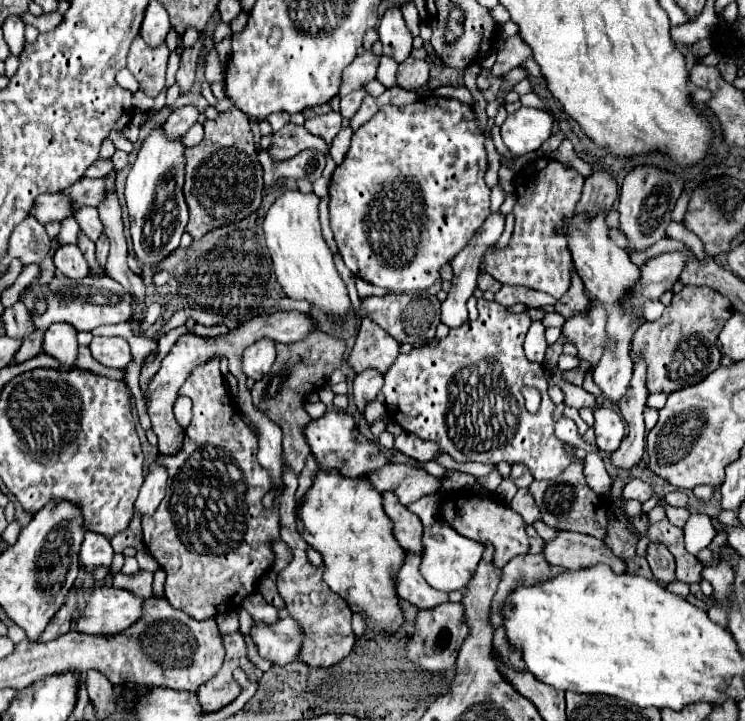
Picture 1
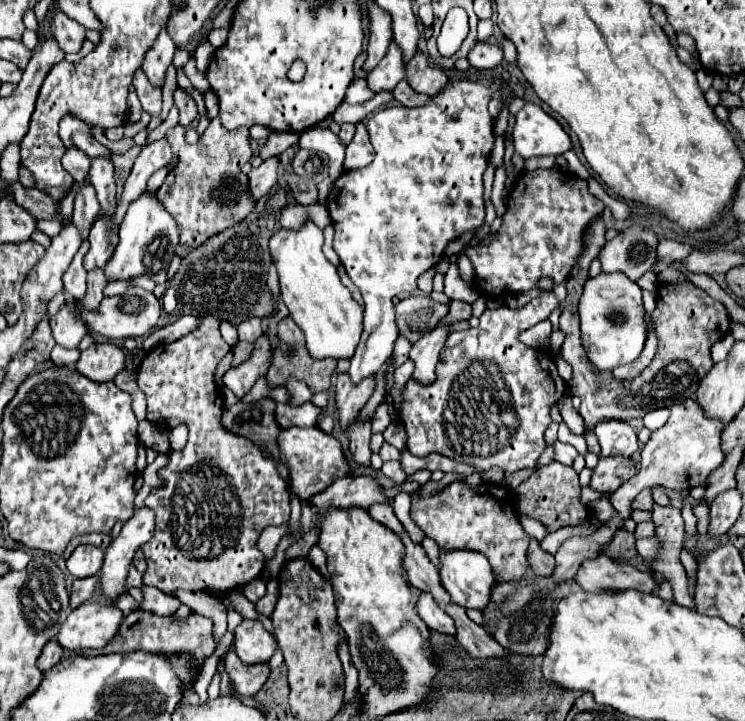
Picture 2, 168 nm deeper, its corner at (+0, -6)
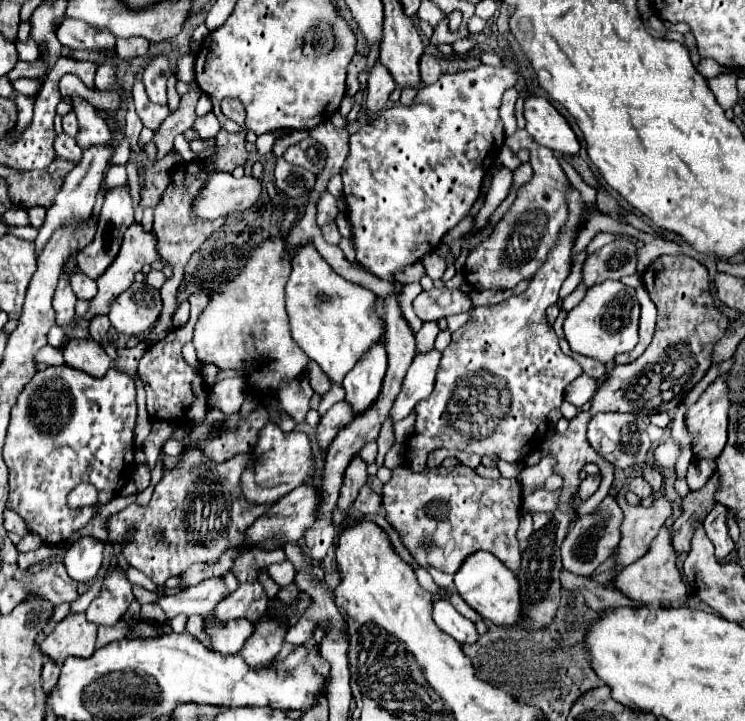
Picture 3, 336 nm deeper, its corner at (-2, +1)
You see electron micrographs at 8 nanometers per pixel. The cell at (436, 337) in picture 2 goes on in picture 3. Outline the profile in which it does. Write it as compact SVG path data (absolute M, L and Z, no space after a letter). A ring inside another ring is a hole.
M437 350L415 356L415 360L403 380L403 388L389 412L389 418L393 424L407 418L409 412L415 408L415 404L433 392L439 360L441 360L441 354Z

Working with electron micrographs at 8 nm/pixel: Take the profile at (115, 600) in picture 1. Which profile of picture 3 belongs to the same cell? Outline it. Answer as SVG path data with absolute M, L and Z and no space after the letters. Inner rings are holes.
M69 614L45 636L41 642L41 654L55 664L63 664L69 656L87 658L95 652L95 638L97 626L87 622L85 614Z

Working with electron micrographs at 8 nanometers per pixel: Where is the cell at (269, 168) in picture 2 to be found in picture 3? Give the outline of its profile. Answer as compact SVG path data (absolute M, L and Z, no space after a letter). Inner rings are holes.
M215 172L193 204L193 216L199 220L217 220L231 212L251 208L261 194L261 180L253 176L233 178L227 172Z

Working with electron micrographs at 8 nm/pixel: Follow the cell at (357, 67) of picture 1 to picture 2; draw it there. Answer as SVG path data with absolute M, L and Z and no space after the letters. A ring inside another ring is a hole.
M369 3L369 19L371 19L371 35L369 35L369 47L367 47L367 61L363 63L365 75L369 75L375 65L385 57L389 41L391 41L391 15L387 11L379 9L377 3Z

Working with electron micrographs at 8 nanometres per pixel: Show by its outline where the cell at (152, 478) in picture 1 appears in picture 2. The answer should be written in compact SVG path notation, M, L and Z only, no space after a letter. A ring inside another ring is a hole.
M147 505L139 507L135 515L123 525L119 537L105 549L105 565L101 569L101 589L113 601L125 591L125 577L135 551L147 543L155 533L155 511Z

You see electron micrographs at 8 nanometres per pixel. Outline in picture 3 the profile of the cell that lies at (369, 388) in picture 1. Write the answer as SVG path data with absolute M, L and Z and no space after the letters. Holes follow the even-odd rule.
M357 456L353 458L353 462L349 464L347 472L345 472L345 480L343 480L343 486L341 486L341 496L339 496L339 502L337 502L337 510L347 514L351 504L355 502L357 494L359 494L359 488L367 482L367 464Z

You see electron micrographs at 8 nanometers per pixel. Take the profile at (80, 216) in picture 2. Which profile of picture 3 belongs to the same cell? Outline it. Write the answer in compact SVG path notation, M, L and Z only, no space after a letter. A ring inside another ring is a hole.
M59 134L59 136L55 138L53 146L55 146L57 156L61 156L61 158L65 158L65 160L75 160L75 162L81 160L81 154L83 154L83 152L81 152L81 148L75 144L75 138L71 138L71 136L67 136L67 134Z

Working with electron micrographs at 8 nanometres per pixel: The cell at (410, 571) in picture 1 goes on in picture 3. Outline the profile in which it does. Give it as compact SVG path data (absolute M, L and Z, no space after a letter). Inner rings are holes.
M437 600L435 608L433 608L433 620L435 624L447 632L449 636L453 636L459 644L475 644L475 640L479 638L477 628L471 620L467 620L465 616L461 616L449 600Z

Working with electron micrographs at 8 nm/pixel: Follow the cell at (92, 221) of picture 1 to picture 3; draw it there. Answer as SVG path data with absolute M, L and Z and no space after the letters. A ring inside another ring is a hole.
M119 186L109 190L101 208L95 240L77 254L79 270L85 272L91 280L97 280L97 276L101 276L101 272L105 272L105 268L109 268L109 264L113 264L113 260L117 258L117 252L121 248L121 236L129 228L129 224L133 224L133 202L129 196L129 186Z

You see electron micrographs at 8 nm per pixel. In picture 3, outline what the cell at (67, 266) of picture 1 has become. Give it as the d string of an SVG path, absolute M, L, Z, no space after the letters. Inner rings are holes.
M83 272L71 274L71 288L79 300L91 300L97 294L97 284L91 278L87 278Z

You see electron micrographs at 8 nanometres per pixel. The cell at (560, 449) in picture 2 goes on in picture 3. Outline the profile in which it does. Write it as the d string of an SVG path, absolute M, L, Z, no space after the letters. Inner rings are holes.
M543 458L537 466L531 466L531 468L523 468L521 474L519 474L519 480L521 480L521 486L523 486L523 494L529 496L533 494L535 490L543 488L545 480L553 474L553 458Z

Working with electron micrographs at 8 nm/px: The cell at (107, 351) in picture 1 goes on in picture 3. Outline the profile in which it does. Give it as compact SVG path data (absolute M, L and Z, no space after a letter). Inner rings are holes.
M71 340L63 350L63 360L67 366L95 378L105 376L111 368L111 358L95 340Z

